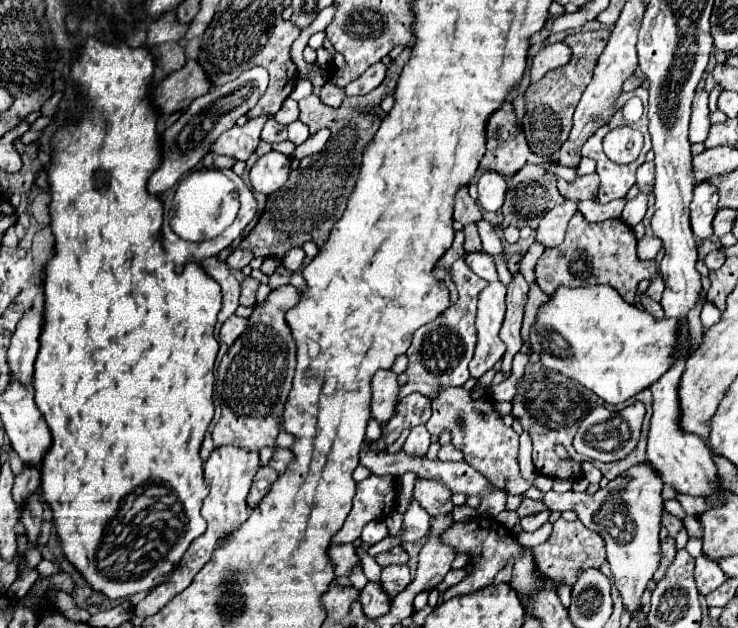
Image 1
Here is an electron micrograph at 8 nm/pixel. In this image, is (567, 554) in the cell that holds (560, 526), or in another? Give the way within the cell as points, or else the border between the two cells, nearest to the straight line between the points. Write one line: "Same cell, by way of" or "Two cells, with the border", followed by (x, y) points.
Same cell, by way of (564, 540)

